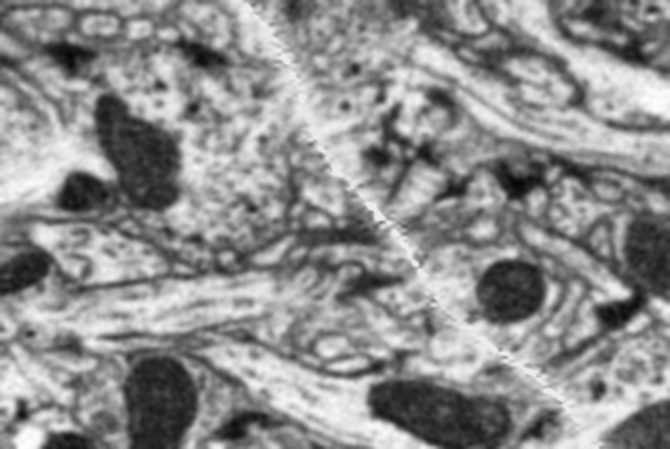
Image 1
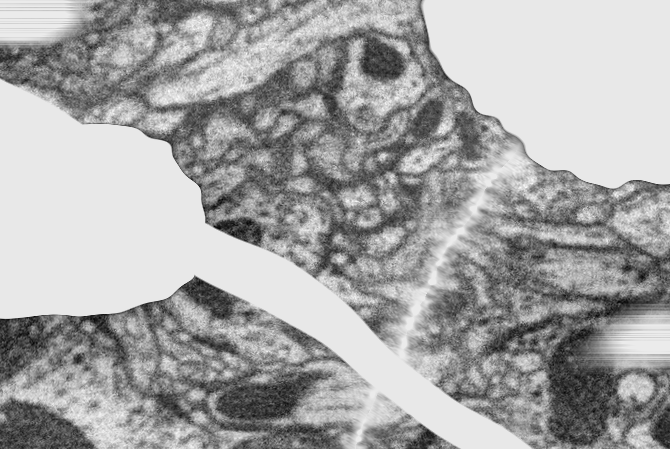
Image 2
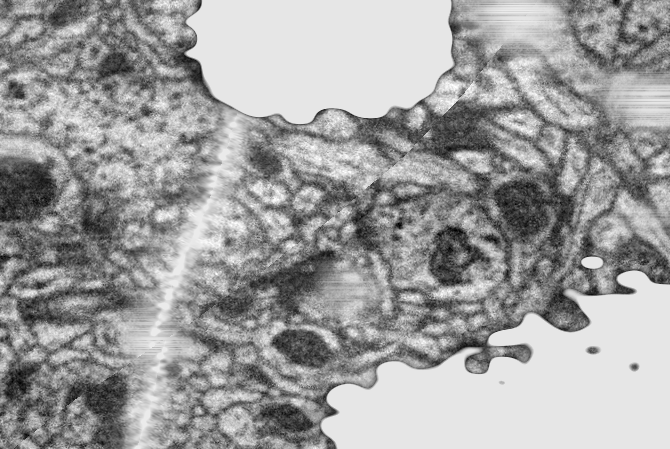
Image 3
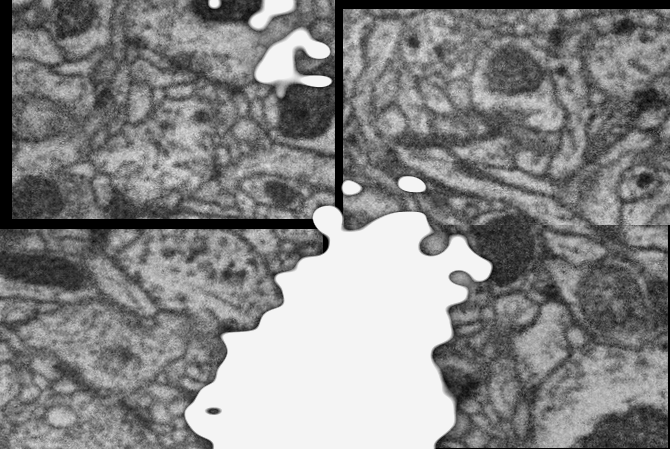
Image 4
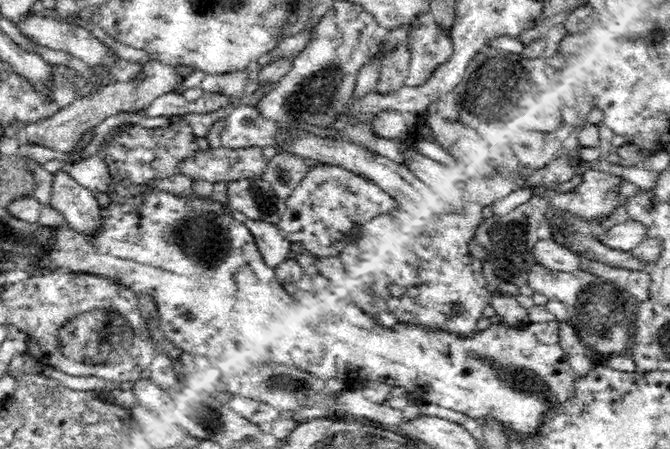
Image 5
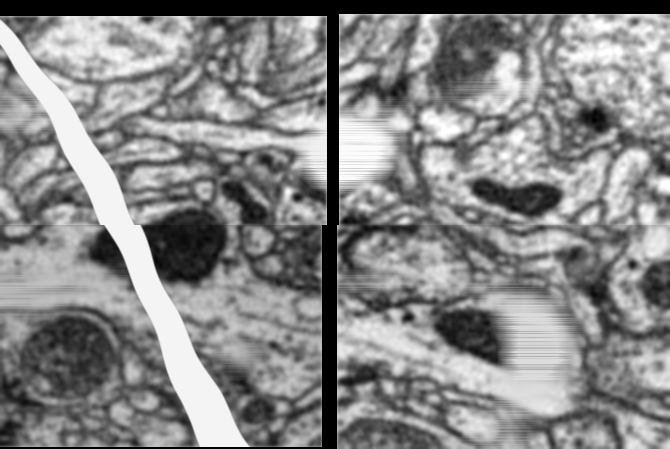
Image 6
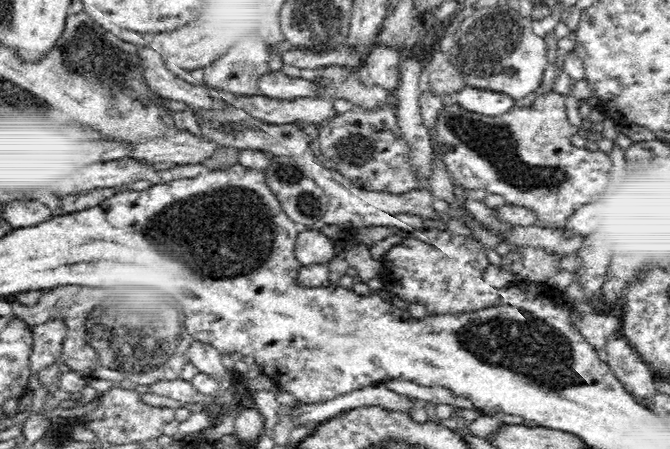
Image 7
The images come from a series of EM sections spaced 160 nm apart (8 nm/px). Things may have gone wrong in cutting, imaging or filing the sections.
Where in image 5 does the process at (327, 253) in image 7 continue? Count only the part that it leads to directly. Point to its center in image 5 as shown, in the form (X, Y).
(275, 250)

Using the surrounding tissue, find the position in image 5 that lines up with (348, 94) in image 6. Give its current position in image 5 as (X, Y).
(370, 107)

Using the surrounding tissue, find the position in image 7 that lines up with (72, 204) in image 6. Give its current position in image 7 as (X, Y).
(146, 158)

